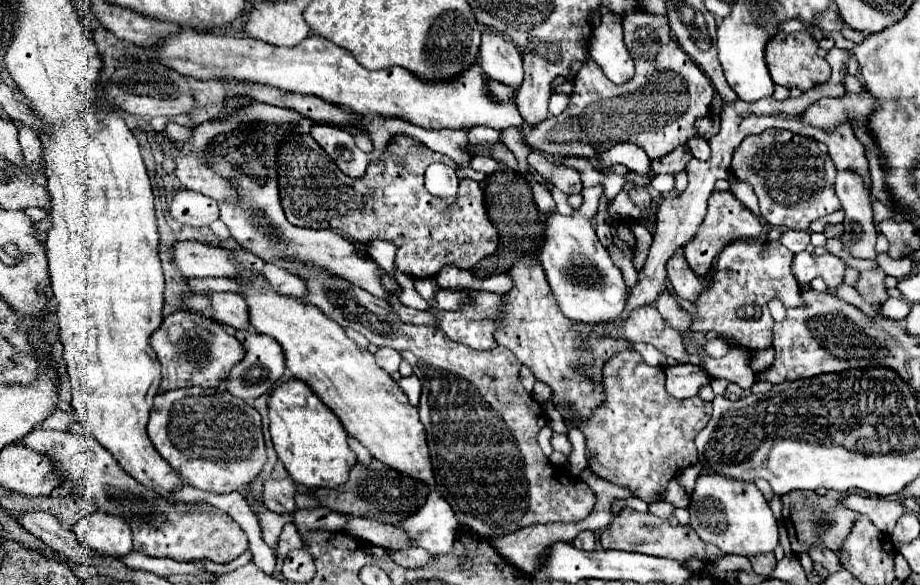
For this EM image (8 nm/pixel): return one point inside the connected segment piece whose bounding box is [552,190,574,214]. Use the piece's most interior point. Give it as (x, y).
(561, 200)

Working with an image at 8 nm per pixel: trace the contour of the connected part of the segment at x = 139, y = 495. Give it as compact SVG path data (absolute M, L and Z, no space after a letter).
M34 428L24 436L24 446L54 460L58 464L58 470L62 470L64 480L74 484L72 494L78 500L90 502L98 512L122 516L122 520L126 520L132 528L134 550L138 552L144 552L148 556L164 556L178 562L192 562L196 558L230 562L244 550L248 550L248 538L244 530L228 514L222 514L206 502L166 502L166 498L128 476L118 466L114 456L90 434Z

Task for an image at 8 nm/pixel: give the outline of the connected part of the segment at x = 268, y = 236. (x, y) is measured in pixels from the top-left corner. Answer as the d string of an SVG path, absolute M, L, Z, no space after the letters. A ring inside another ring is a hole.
M254 102L254 106L246 106L238 110L232 118L224 118L222 122L204 122L192 128L192 138L182 144L182 152L186 156L194 156L206 166L210 166L218 176L228 180L236 194L236 202L220 202L220 220L228 226L232 238L248 252L258 258L276 264L278 268L320 268L330 274L368 290L378 298L386 298L386 290L380 284L378 266L366 254L356 250L356 246L336 234L334 230L308 230L290 224L284 216L278 196L278 180L276 180L276 152L278 142L286 138L286 134L310 132L314 120L302 118L302 114L294 114L292 110L282 110L270 104ZM258 220L268 220L272 230L262 230Z

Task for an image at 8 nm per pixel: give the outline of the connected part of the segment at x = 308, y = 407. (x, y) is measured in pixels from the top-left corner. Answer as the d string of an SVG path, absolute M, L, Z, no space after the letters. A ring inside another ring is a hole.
M302 380L282 382L268 400L270 436L276 454L292 480L306 488L338 486L346 482L350 466L356 464L356 454L346 444L346 430L338 416L314 394Z

